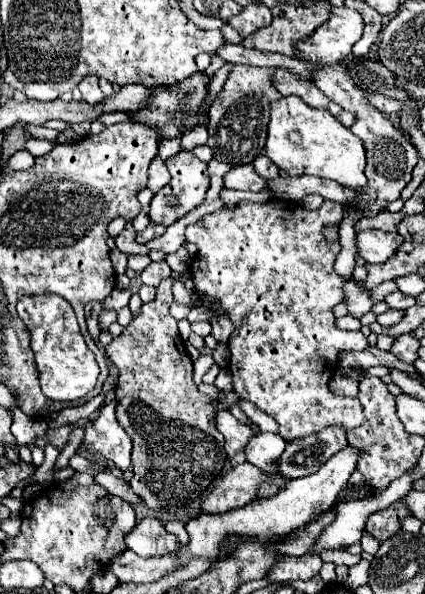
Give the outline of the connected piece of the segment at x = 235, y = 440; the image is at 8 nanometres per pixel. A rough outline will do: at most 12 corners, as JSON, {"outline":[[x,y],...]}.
{"outline":[[229,410],[215,414],[229,456],[243,450],[253,436]]}

